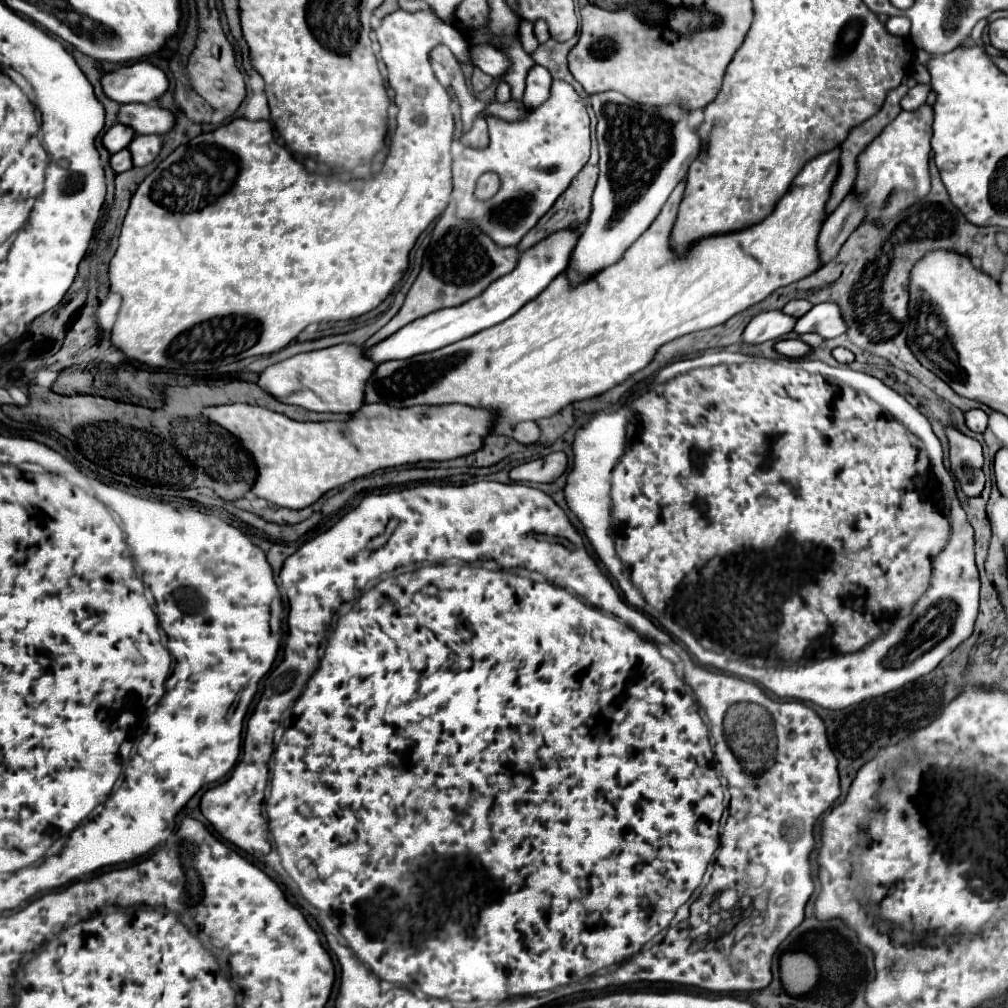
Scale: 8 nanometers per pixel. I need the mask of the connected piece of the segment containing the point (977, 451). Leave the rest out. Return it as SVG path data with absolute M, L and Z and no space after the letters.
M946 425L944 433L950 447L950 471L960 481L960 487L966 495L980 495L986 481L982 473L982 445L958 431L954 425Z

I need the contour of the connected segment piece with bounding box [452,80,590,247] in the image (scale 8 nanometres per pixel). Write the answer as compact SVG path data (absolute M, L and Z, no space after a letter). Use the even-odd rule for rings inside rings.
M553 80L550 89L550 101L546 101L546 105L540 105L538 109L528 111L528 117L526 117L524 121L520 121L520 123L506 123L506 121L500 121L500 119L496 119L496 117L486 117L486 121L488 121L488 135L490 135L488 147L484 147L484 149L464 147L462 153L454 159L454 167L452 167L452 199L456 201L456 213L458 213L458 217L472 219L472 221L474 221L486 235L490 235L498 245L502 245L502 247L518 245L518 243L522 241L522 237L524 237L524 235L526 235L526 233L528 233L528 231L530 231L530 229L546 215L546 211L554 205L554 201L568 189L570 181L580 173L580 169L588 163L588 159L590 159L590 119L588 119L588 113L586 113L586 105L584 105L584 101L578 97L578 93L575 89L565 81ZM488 171L498 173L502 185L500 185L500 191L498 191L492 199L488 199L488 201L478 201L478 199L474 197L474 187L476 187L478 177L484 175L484 173L488 173Z

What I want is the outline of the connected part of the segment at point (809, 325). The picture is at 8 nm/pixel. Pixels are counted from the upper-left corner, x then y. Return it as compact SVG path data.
M820 303L820 305L814 305L804 317L798 319L798 325L794 327L794 331L798 335L816 331L824 339L834 339L844 335L848 327L836 303Z

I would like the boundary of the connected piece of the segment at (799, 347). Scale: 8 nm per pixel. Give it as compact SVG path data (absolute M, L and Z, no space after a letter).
M786 339L786 341L778 341L776 343L776 351L790 357L790 359L800 359L800 357L806 357L812 353L812 347L802 343L802 341L796 341L796 339Z

